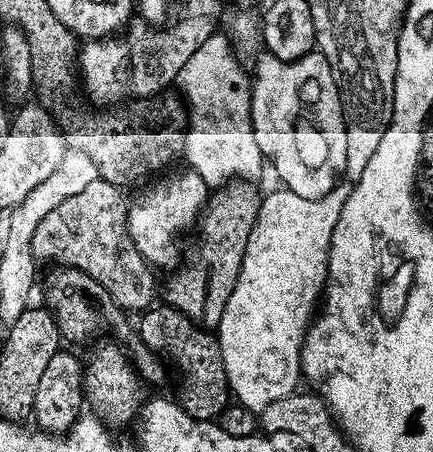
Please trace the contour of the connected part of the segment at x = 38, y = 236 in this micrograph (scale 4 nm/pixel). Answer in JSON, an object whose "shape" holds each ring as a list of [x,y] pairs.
{"shape":[[[98,179],[89,184],[85,191],[65,199],[63,203],[54,207],[53,211],[41,220],[41,223],[38,223],[32,239],[32,255],[39,263],[55,261],[51,263],[59,267],[85,271],[85,275],[97,279],[97,283],[101,283],[101,287],[105,287],[105,291],[109,291],[112,301],[124,311],[132,311],[131,309],[146,311],[152,308],[157,301],[155,277],[151,274],[154,273],[152,266],[148,265],[146,259],[139,254],[133,239],[127,233],[129,201],[128,198],[123,198],[123,193],[124,190],[120,186]]]}

